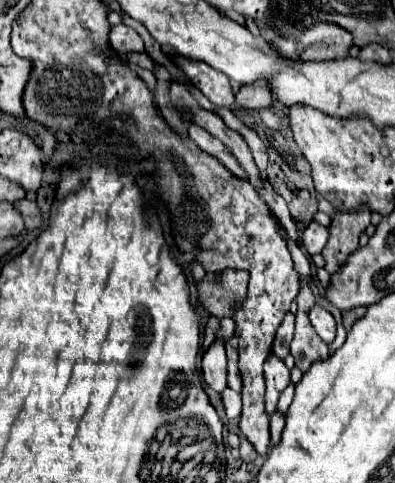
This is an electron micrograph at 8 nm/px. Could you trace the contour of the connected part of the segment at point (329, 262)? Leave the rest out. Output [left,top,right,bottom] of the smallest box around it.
[324,205,370,273]

